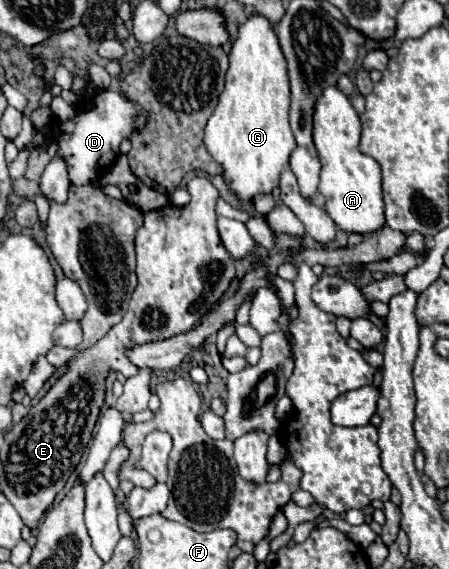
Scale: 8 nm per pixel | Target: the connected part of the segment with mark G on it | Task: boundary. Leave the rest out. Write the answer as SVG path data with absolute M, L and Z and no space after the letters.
M250 16L240 26L238 40L232 44L226 88L204 132L208 152L224 168L222 178L242 204L252 204L256 196L270 194L278 186L280 172L296 148L288 124L288 108L290 84L286 58L276 32L264 16Z

